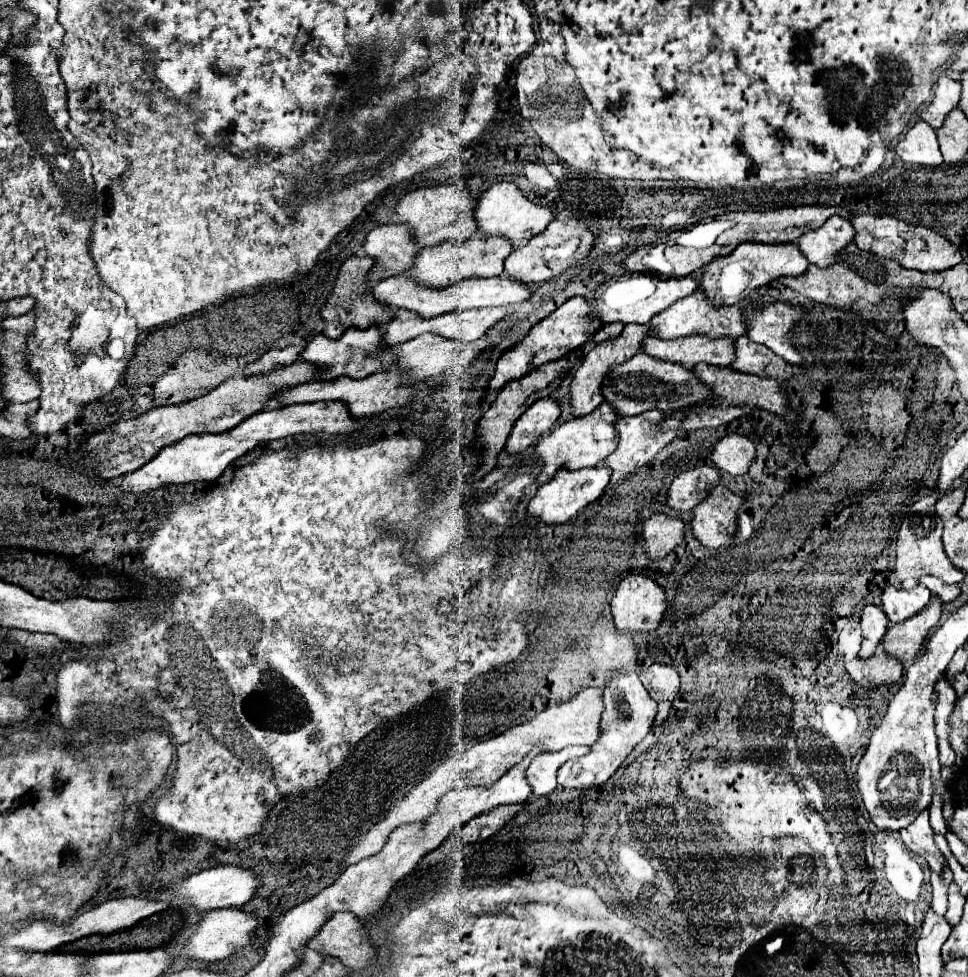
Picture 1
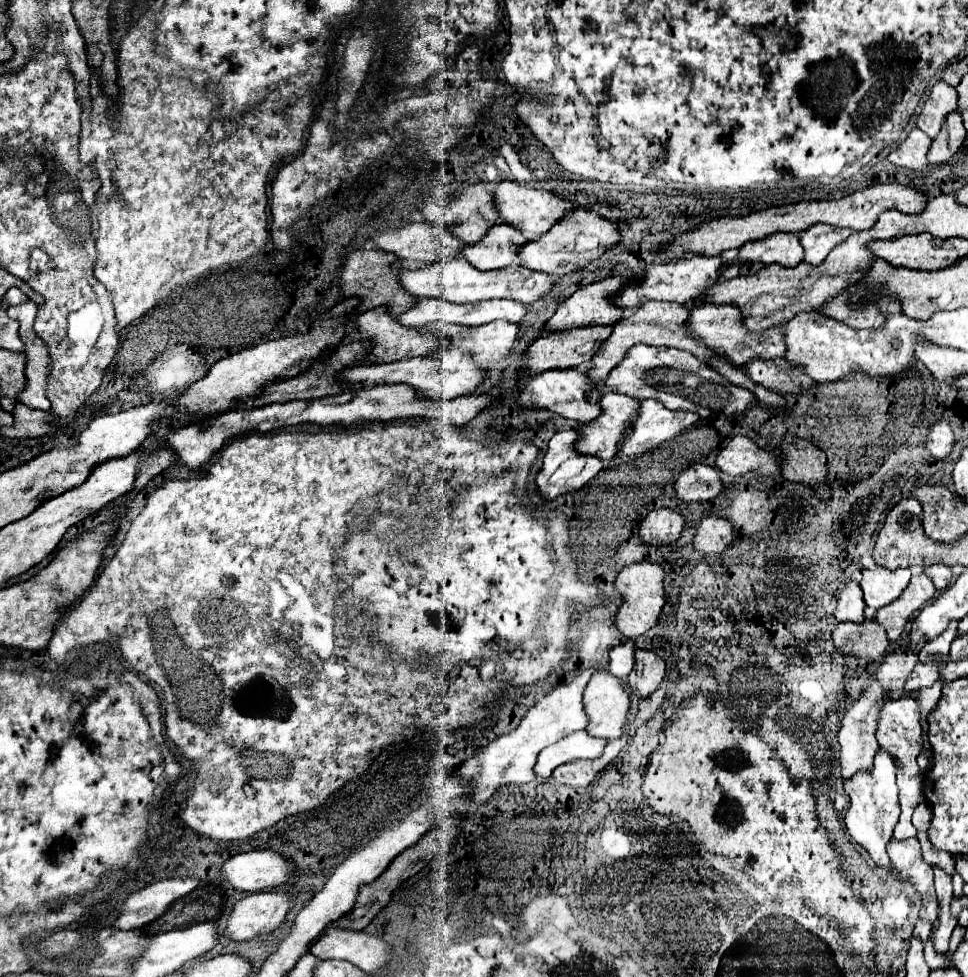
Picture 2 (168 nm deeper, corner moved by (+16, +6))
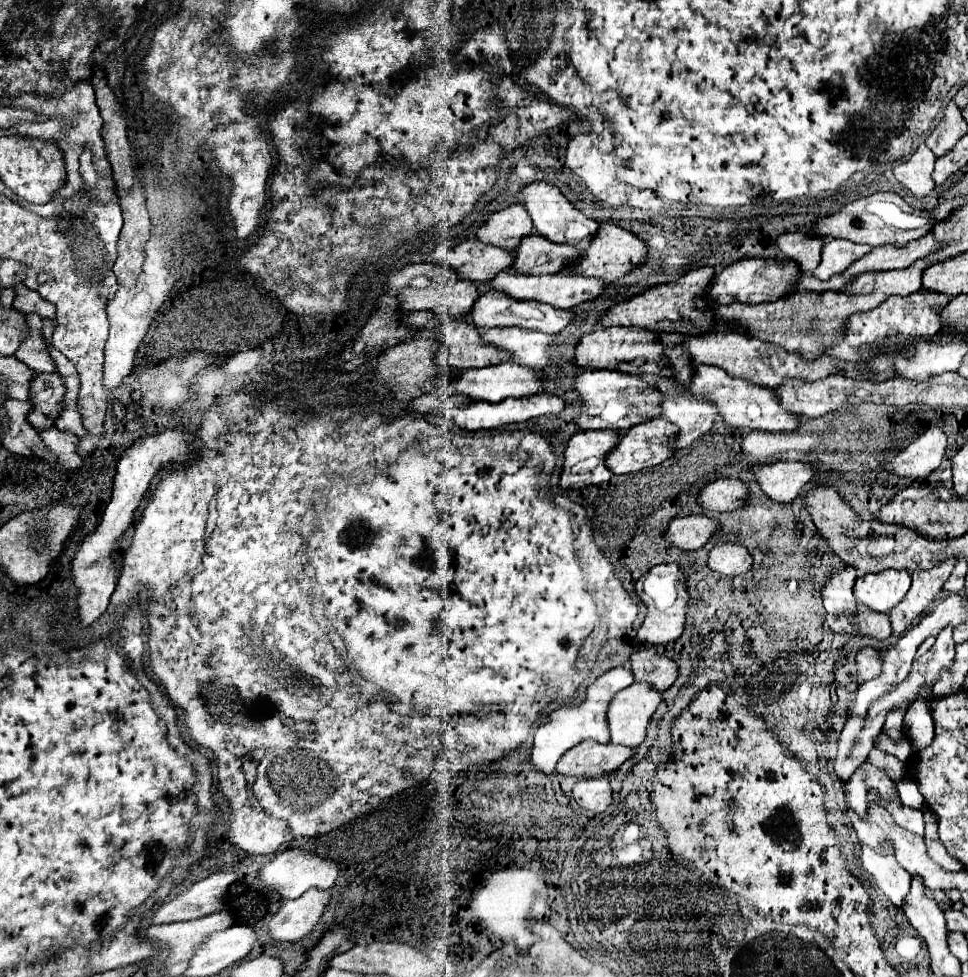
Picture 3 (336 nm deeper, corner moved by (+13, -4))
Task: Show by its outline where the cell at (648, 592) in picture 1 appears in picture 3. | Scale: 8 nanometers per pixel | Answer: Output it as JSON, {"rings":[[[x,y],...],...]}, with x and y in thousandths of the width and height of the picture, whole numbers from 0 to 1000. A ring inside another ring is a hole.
{"rings":[[[699,576],[677,578],[662,593],[658,593],[656,603],[668,621],[668,632],[658,648],[658,654],[673,660],[687,660],[701,654],[706,650],[706,642],[710,636],[710,617],[712,617],[710,589],[706,586],[706,582]]]}

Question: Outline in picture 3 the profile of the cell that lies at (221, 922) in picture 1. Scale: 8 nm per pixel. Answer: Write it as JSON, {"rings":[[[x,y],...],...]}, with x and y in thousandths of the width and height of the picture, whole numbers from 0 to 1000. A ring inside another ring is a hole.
{"rings":[[[319,910],[311,918],[294,922],[278,945],[278,957],[286,963],[307,963],[319,957],[340,926],[340,912]]]}

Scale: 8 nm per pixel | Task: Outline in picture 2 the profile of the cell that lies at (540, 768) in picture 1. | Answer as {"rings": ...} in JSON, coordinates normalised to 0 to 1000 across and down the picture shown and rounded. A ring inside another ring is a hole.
{"rings":[[[603,748],[589,750],[581,758],[566,763],[564,767],[558,769],[558,775],[554,777],[552,791],[554,791],[556,797],[566,797],[568,791],[581,781],[587,781],[587,779],[593,779],[593,777],[614,777],[614,775],[618,775],[622,771],[624,763],[626,763],[624,756],[610,754]]]}

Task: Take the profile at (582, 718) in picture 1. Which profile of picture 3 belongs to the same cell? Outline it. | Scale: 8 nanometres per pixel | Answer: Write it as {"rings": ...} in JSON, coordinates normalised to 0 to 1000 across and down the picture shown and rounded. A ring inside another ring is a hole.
{"rings":[[[654,699],[639,707],[629,722],[631,758],[648,765],[660,765],[668,754],[668,742],[679,728],[685,711],[670,699]]]}

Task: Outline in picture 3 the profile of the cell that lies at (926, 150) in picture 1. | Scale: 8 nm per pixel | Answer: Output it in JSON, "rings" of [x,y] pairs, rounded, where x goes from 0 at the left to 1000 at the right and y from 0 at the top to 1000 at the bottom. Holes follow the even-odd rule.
{"rings":[[[949,148],[947,155],[943,157],[943,161],[939,165],[935,165],[933,169],[927,169],[923,173],[925,183],[933,191],[937,191],[943,200],[958,202],[966,193],[966,187],[962,183],[966,163],[968,161],[962,159],[962,155],[960,155],[958,148]]]}

